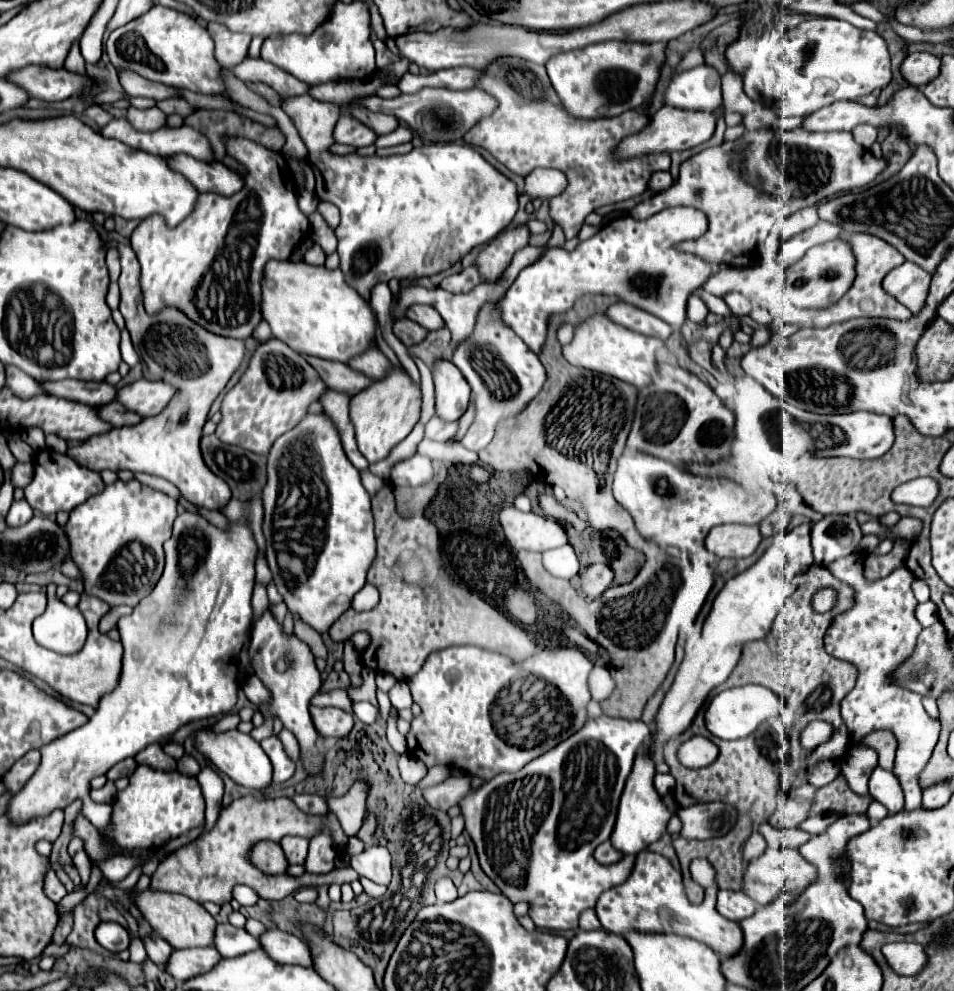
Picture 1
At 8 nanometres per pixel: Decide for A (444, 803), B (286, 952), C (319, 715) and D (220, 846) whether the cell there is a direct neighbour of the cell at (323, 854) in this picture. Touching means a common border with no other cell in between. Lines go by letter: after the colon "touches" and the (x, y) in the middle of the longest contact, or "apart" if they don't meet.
A: apart
B: apart
C: apart
D: touches (321, 873)

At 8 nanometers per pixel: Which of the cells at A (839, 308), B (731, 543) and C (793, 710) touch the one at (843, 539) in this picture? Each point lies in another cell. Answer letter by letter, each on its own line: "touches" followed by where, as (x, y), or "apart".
A: apart
B: apart
C: touches (820, 565)

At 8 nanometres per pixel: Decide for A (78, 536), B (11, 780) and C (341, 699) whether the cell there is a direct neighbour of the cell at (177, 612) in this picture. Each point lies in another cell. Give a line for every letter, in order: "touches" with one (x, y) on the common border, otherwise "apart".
A: touches (163, 561)
B: touches (33, 773)
C: apart

